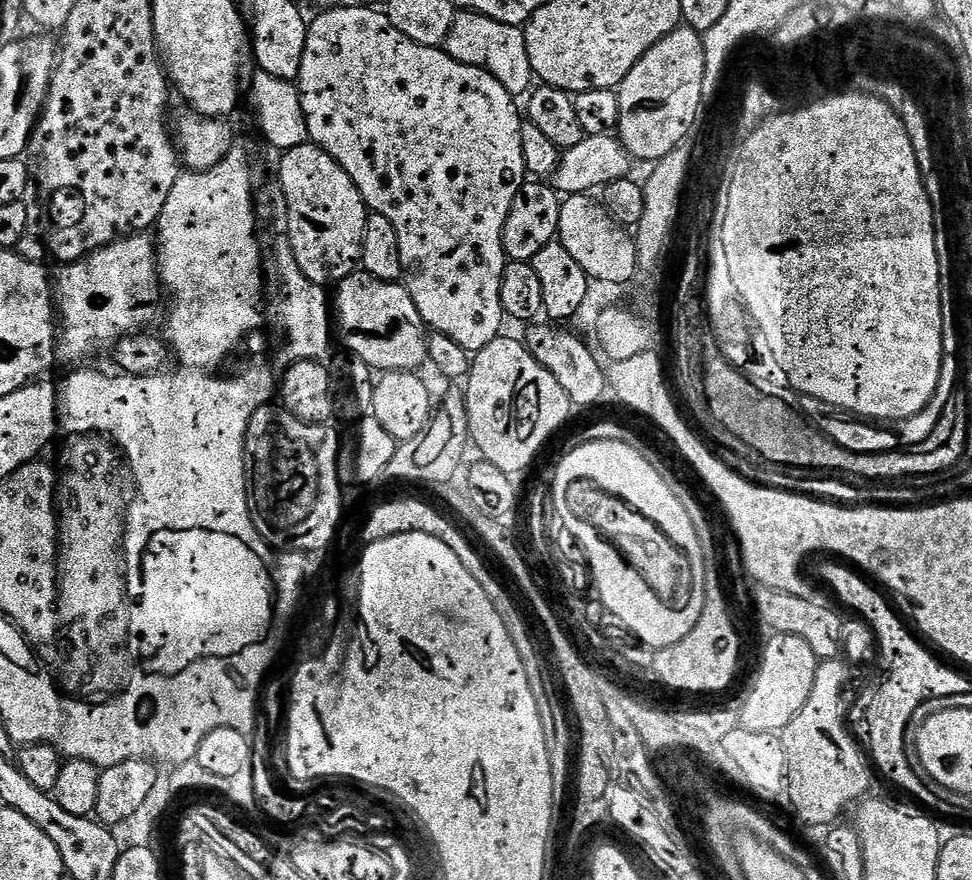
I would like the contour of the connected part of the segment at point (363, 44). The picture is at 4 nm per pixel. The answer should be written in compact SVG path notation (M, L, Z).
M337 6L334 8L326 8L315 13L317 16L311 17L308 24L308 33L306 34L306 46L304 47L304 53L302 54L302 66L300 67L300 75L298 77L298 87L301 96L302 110L308 118L309 126L309 141L317 144L322 151L328 152L333 158L342 166L342 170L346 170L346 174L350 174L350 178L356 184L356 187L360 189L362 198L365 204L368 205L372 212L382 214L386 218L390 218L390 222L394 226L394 230L398 230L398 250L402 250L402 262L404 263L404 271L408 277L406 280L406 287L410 295L414 298L414 306L418 306L418 314L422 314L425 325L432 332L441 332L451 338L459 348L464 348L470 354L480 352L490 342L494 342L501 335L500 327L506 323L506 317L504 314L504 307L502 306L502 298L500 297L500 291L502 290L502 274L504 273L504 265L506 263L506 257L504 254L504 227L506 226L506 218L510 214L510 206L513 205L513 200L518 194L518 190L526 182L527 168L525 166L525 158L523 157L522 149L522 132L521 126L524 123L521 111L518 112L516 106L517 101L508 90L492 74L486 71L484 68L478 66L470 66L469 64L463 64L458 62L452 56L449 56L444 51L443 47L431 48L430 46L419 45L418 42L412 41L402 34L401 30L398 30L388 17L387 11L381 10L380 12L376 8L343 8L343 6Z

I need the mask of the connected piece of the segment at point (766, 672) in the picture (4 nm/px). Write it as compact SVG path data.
M769 635L768 645L760 656L760 669L752 680L752 689L744 696L744 705L738 708L739 727L756 734L783 733L786 726L806 706L810 690L814 690L817 656L801 637Z

